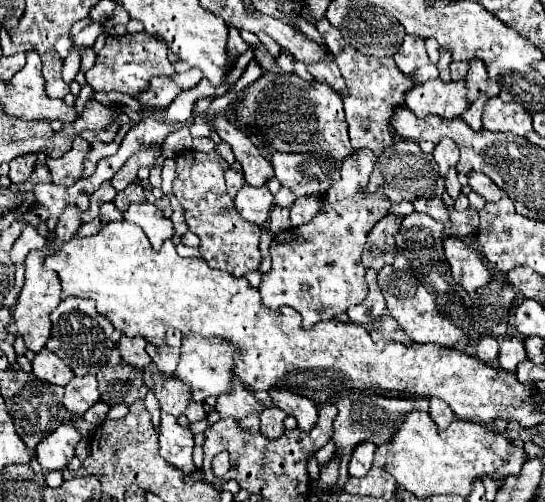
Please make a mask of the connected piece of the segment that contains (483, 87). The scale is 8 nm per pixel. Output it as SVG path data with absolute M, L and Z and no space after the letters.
M470 59L468 61L468 73L466 73L466 89L468 89L468 99L470 103L478 99L480 95L490 95L496 97L500 93L500 85L488 77L486 65L482 59Z

